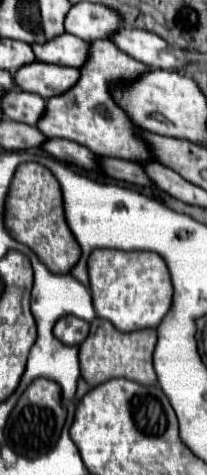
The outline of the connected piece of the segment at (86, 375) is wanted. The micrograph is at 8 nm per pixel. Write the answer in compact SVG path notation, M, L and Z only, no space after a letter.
M94 318L90 324L90 334L80 346L80 370L82 378L94 388L112 378L128 378L140 384L156 384L156 372L152 366L152 354L156 346L156 330L120 332L108 320Z

